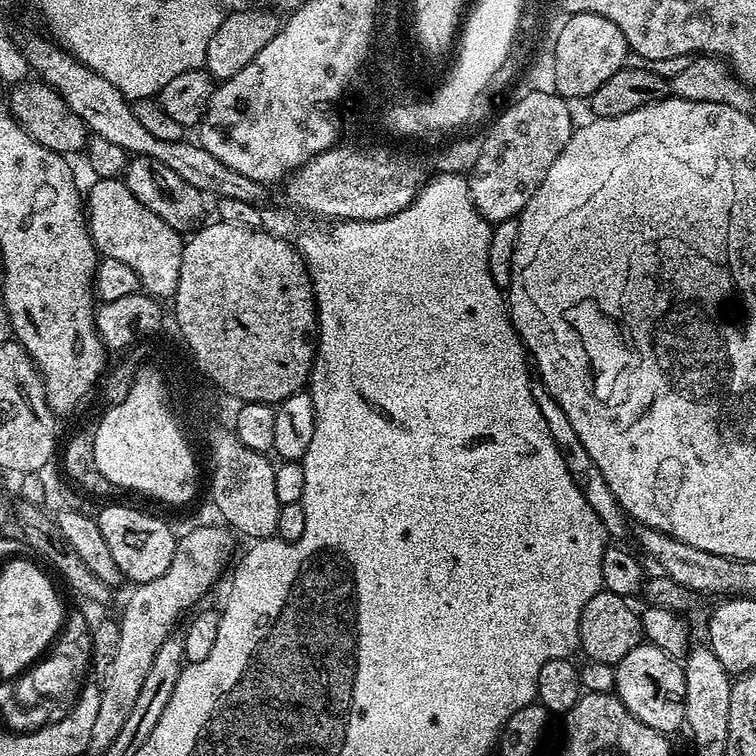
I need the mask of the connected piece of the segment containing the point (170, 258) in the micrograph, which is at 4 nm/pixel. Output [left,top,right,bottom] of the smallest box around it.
[86,178,184,298]

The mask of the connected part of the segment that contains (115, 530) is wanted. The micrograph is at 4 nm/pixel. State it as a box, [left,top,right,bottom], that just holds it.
[95,504,178,585]

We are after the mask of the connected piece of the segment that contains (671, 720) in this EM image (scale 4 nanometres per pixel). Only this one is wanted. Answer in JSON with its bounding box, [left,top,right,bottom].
[615,642,686,734]

